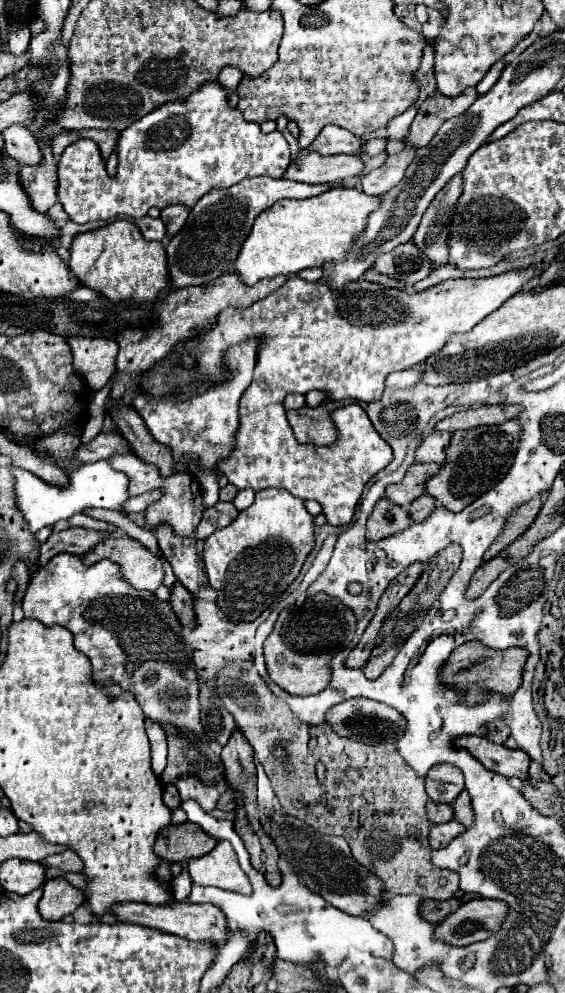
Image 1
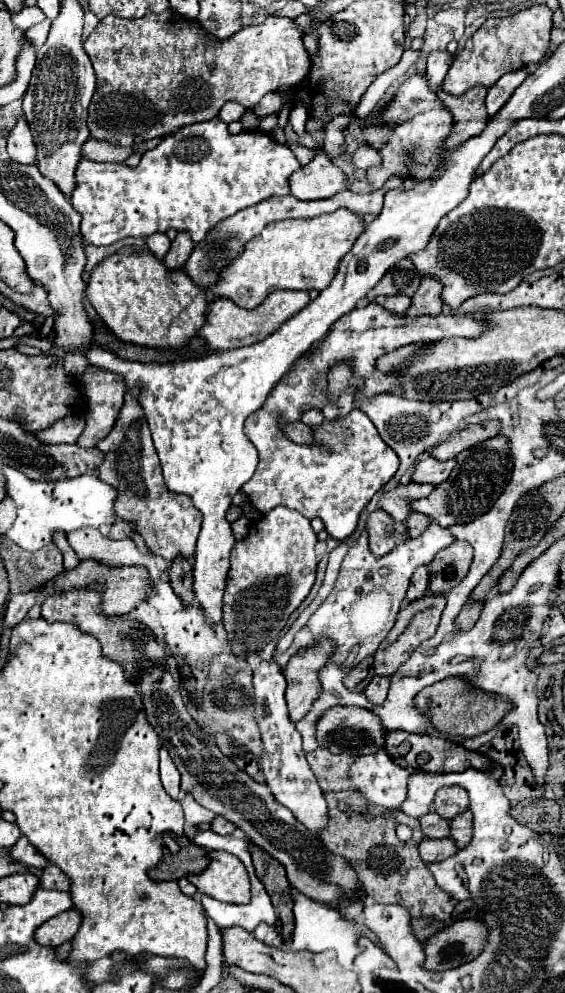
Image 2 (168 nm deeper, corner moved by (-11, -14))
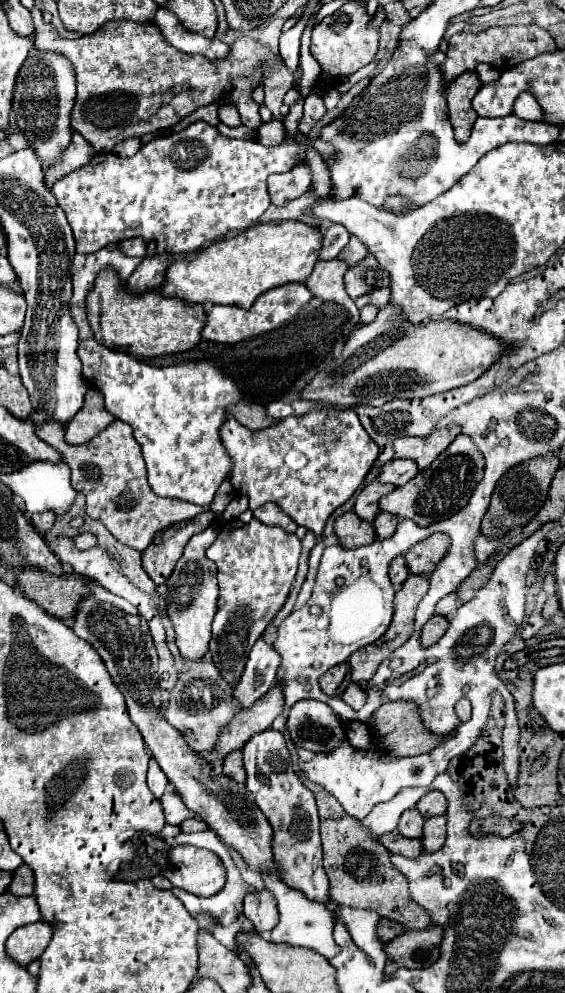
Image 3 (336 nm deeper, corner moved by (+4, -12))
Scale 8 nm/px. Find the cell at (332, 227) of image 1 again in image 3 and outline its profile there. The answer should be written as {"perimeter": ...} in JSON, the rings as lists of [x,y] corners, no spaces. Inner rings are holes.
{"perimeter":[[[280,220],[268,224],[252,224],[248,230],[242,230],[232,238],[218,240],[206,250],[200,250],[190,260],[190,264],[188,258],[170,264],[160,294],[174,296],[190,304],[212,302],[248,310],[254,300],[270,288],[288,282],[306,282],[314,264],[318,262],[320,242],[320,228],[304,222]]]}

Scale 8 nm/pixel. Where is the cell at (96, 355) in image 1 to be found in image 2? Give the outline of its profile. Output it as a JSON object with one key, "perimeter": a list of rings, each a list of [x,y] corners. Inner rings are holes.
{"perimeter":[[[87,366],[81,376],[85,404],[87,404],[87,426],[77,440],[81,448],[93,448],[103,440],[123,406],[125,382],[121,374],[101,370],[97,366]]]}

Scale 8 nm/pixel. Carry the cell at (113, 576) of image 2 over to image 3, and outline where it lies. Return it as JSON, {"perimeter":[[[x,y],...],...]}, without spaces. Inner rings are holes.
{"perimeter":[[[22,570],[20,576],[16,576],[16,582],[18,590],[34,600],[44,612],[68,620],[76,612],[76,604],[88,596],[84,582],[90,580],[72,572],[58,578],[42,570]]]}

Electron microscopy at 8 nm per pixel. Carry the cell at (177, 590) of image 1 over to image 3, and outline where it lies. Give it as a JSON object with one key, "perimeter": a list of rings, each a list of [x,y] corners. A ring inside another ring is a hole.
{"perimeter":[[[206,510],[202,514],[198,514],[192,520],[186,522],[178,522],[172,524],[166,530],[160,530],[152,544],[142,552],[142,568],[144,572],[156,582],[156,584],[164,584],[168,580],[168,576],[172,574],[172,568],[176,566],[178,558],[184,552],[184,546],[188,544],[188,538],[206,530],[212,520],[216,516]]]}

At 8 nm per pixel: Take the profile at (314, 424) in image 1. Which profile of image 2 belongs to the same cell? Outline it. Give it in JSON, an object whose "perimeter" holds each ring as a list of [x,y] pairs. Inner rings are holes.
{"perimeter":[[[301,420],[287,424],[287,426],[285,426],[285,434],[287,434],[287,438],[291,438],[295,444],[307,444],[307,446],[313,446],[313,444],[315,444],[313,430],[311,430],[307,424],[303,424]]]}

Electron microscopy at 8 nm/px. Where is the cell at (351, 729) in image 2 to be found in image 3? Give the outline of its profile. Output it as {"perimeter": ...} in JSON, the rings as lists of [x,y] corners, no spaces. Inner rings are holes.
{"perimeter":[[[300,700],[290,708],[288,734],[296,746],[312,752],[330,752],[346,740],[340,718],[332,708],[318,700]]]}

